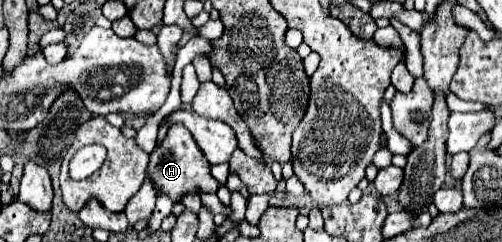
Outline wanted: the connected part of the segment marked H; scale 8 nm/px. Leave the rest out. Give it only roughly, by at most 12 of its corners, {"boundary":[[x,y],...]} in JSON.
{"boundary":[[183,124],[149,154],[147,180],[179,204],[215,194],[211,164]]}

